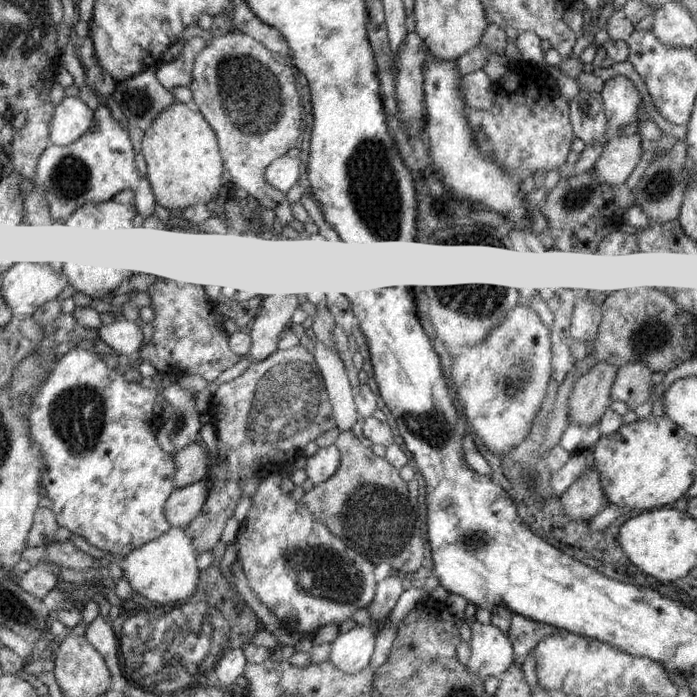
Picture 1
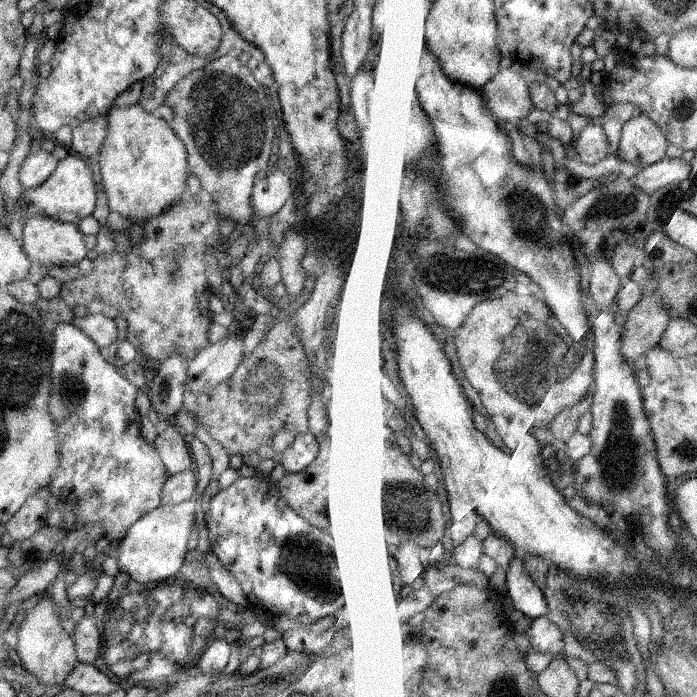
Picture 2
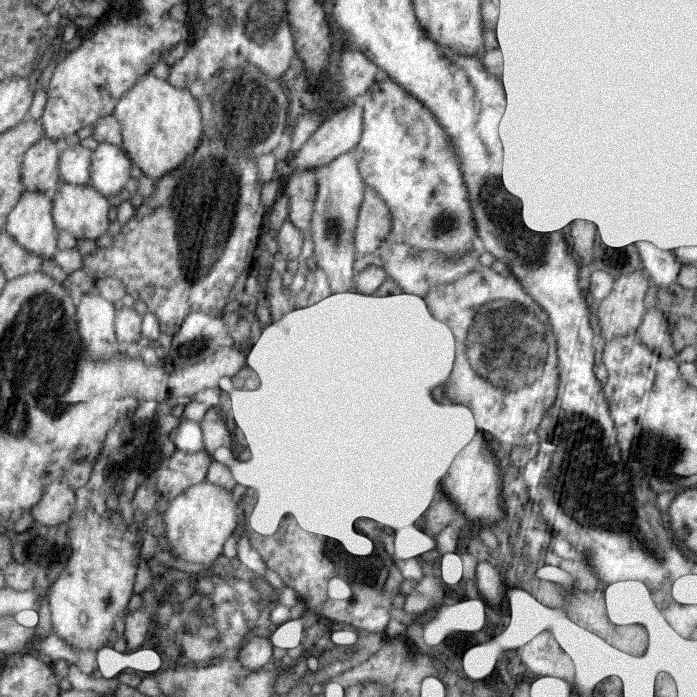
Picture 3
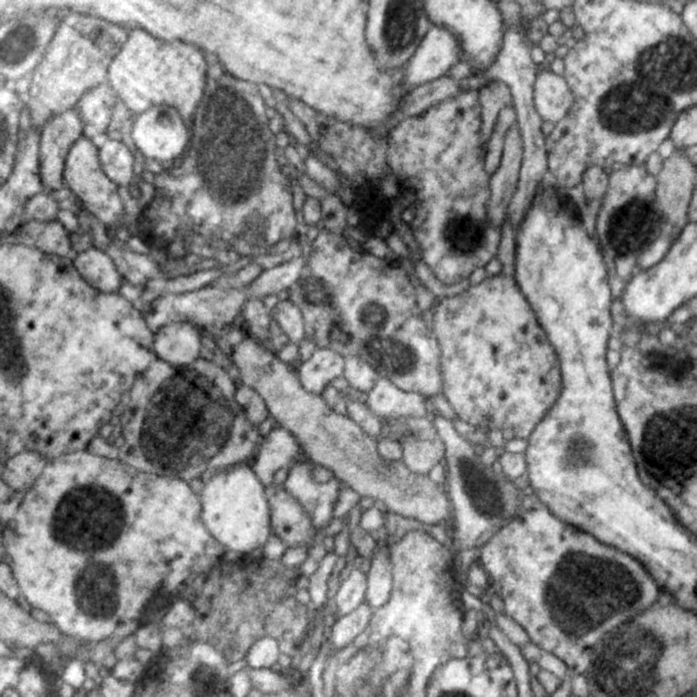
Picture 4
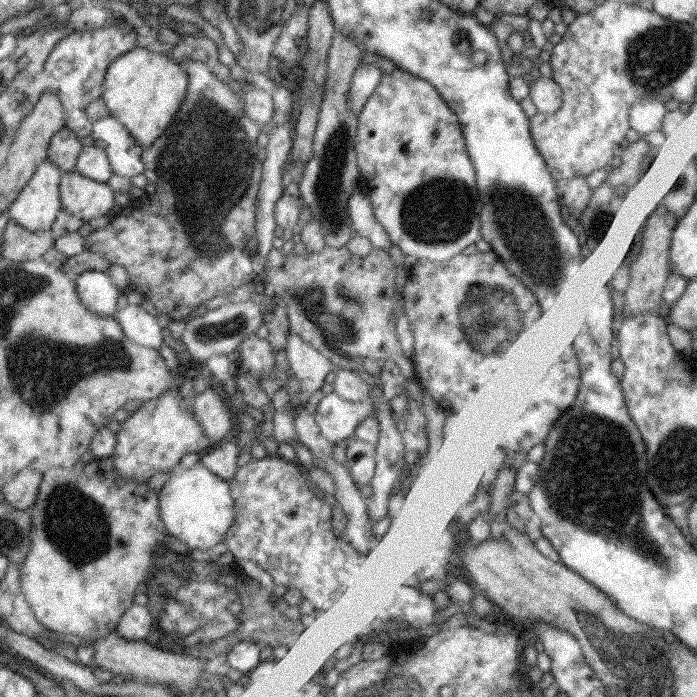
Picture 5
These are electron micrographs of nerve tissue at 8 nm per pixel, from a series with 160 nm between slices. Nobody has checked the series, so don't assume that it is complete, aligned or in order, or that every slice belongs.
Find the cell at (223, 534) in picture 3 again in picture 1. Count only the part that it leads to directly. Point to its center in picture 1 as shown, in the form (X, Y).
(165, 570)

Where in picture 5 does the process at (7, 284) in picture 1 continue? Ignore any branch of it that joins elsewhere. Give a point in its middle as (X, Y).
(38, 209)

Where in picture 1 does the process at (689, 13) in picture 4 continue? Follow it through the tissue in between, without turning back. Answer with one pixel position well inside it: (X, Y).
(673, 25)

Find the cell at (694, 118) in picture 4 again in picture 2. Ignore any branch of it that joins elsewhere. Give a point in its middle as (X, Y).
(642, 142)

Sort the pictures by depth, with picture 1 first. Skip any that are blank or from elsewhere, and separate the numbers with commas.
1, 2, 3, 5, 4

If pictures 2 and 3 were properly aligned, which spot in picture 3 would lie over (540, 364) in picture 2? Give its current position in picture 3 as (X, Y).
(516, 351)

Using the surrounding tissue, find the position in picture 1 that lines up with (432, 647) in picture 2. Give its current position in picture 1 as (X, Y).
(395, 673)

